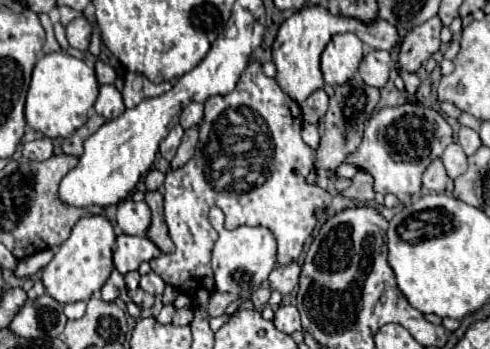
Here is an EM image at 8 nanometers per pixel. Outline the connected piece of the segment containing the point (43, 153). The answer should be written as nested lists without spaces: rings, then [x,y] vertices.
[[[48,137],[24,143],[24,147],[22,147],[22,155],[28,159],[34,159],[34,161],[46,161],[52,157],[52,153],[54,153],[54,145],[52,145],[52,139],[48,139]]]

